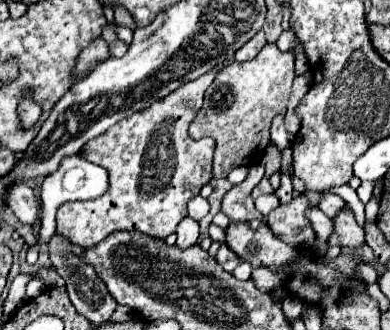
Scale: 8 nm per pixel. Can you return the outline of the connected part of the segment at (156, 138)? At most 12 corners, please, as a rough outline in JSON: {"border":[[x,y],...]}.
{"border":[[216,71],[88,141],[98,203],[58,231],[90,249],[116,231],[166,239],[212,179],[190,139]]}

